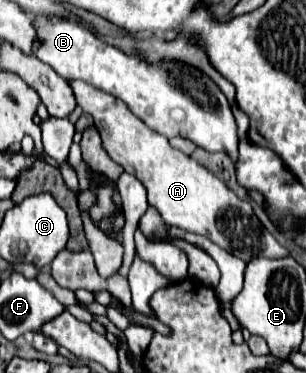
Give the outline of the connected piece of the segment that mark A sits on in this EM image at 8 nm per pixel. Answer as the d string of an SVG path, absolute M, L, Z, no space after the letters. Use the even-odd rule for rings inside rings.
M69 80L69 86L73 88L77 104L83 108L83 112L93 116L105 152L111 156L111 160L121 164L125 172L137 176L147 190L149 206L161 214L165 224L207 236L211 242L245 262L249 262L253 256L265 254L267 258L289 256L289 252L267 230L263 234L261 222L253 214L253 208L247 200L239 200L227 188L227 184L223 184L205 166L199 166L199 162L195 162L191 156L173 148L163 134L147 128L145 124L141 128L141 120L125 102L83 80Z

